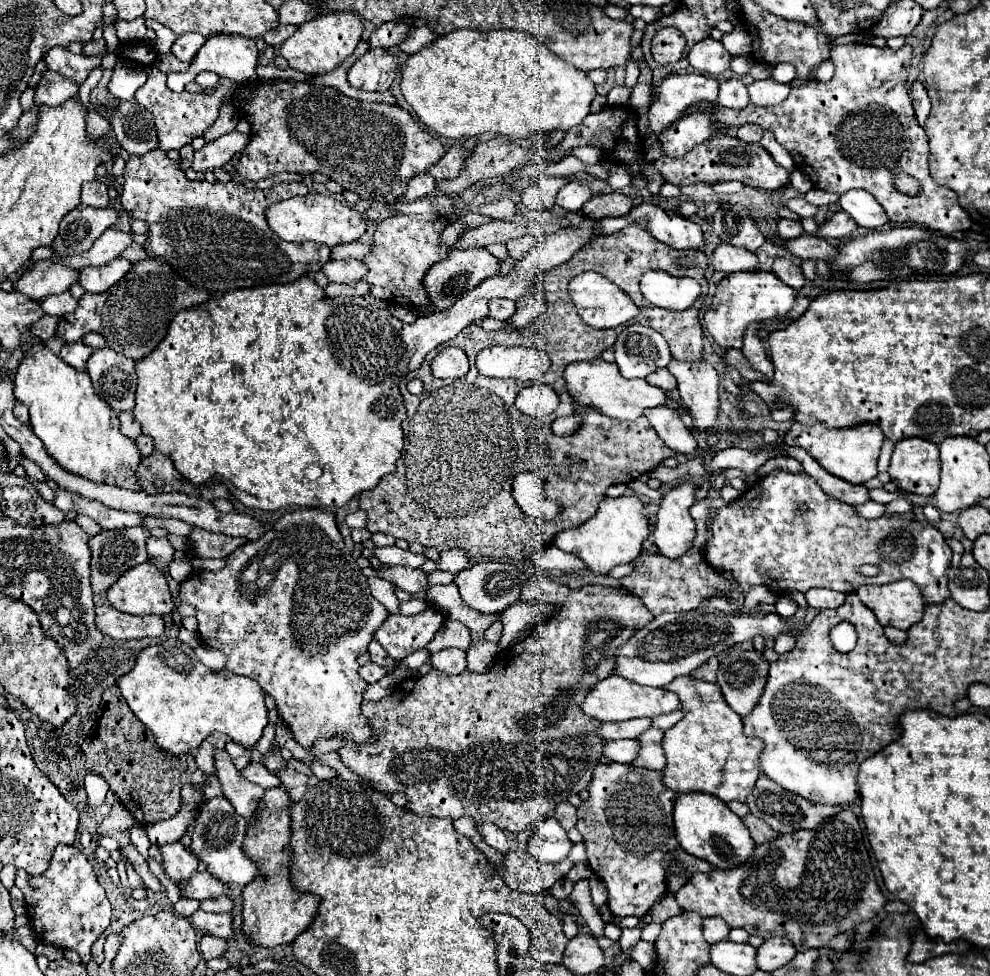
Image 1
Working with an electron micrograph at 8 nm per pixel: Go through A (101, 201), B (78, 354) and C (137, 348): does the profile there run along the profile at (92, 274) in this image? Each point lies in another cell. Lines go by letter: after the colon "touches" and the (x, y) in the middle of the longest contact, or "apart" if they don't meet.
A: apart
B: apart
C: touches (111, 285)

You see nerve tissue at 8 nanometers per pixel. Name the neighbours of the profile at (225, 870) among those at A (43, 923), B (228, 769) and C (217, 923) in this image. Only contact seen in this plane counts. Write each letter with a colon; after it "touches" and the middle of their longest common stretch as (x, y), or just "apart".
A: apart
B: touches (234, 808)
C: apart

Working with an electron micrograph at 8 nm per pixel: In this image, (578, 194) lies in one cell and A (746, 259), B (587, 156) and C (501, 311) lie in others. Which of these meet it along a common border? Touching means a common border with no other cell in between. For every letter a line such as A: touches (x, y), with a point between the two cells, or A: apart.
A: apart
B: apart
C: apart

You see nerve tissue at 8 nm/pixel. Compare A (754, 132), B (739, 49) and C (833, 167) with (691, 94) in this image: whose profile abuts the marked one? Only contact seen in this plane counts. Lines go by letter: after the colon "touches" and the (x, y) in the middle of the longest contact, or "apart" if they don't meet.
A: apart
B: apart
C: touches (671, 123)

